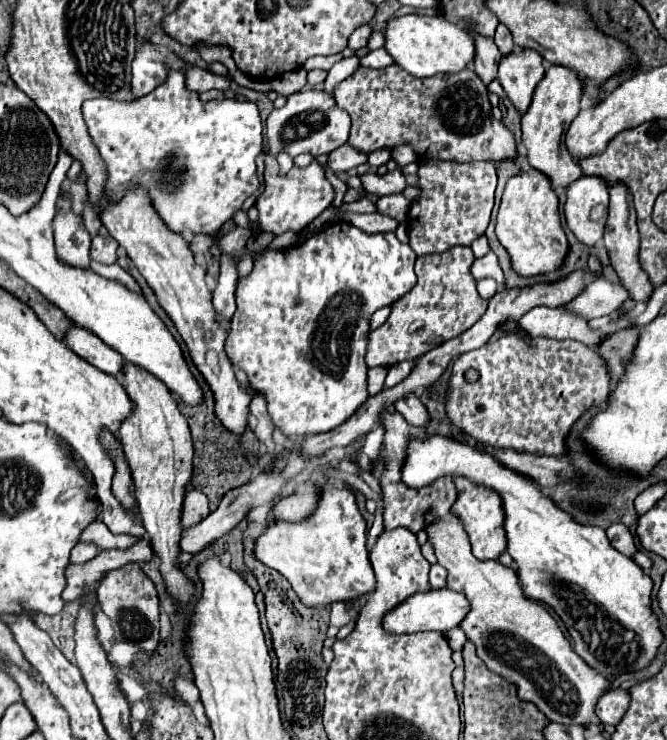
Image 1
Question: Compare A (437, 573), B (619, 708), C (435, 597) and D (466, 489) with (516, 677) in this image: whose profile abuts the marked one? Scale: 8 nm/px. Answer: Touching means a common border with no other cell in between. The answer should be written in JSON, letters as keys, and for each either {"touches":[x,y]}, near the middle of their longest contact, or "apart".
{"A":{"touches":[446,573]},"B":{"touches":[596,706]},"C":{"touches":[465,598]},"D":{"touches":[469,539]}}

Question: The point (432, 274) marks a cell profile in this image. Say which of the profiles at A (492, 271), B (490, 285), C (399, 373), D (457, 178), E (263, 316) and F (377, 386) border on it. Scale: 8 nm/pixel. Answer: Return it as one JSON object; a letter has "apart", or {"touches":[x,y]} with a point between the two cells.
{"A":{"touches":[470,271]},"B":{"touches":[479,293]},"C":{"touches":[402,360]},"D":{"touches":[444,250]},"E":{"touches":[413,285]},"F":{"touches":[379,366]}}

